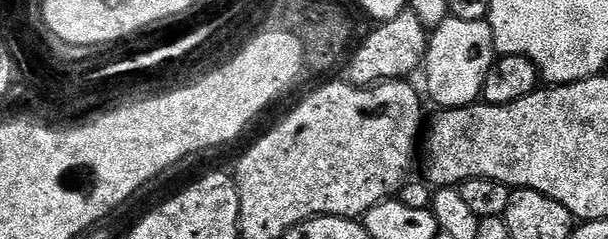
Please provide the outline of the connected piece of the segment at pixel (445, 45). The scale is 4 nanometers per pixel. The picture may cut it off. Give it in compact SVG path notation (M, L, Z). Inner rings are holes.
M450 18L432 29L423 73L429 83L429 96L438 104L438 109L465 108L478 103L485 90L485 80L493 69L494 59L493 31L488 19L463 22Z

